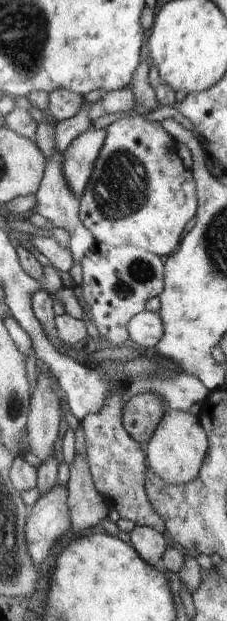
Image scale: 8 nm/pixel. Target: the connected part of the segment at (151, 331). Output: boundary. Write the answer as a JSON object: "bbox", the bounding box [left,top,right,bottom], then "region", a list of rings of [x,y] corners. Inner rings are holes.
{"bbox":[128,310,163,349],"region":[[[144,310],[134,315],[128,323],[128,336],[138,349],[155,347],[161,339],[163,324],[158,313]]]}

